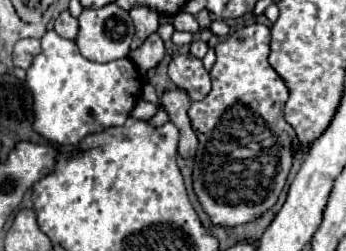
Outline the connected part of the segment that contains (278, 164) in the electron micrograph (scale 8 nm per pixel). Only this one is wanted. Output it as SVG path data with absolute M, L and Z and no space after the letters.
M253 23L217 43L217 61L211 69L213 89L189 109L199 137L193 189L211 221L223 227L249 223L271 209L293 163L291 145L295 145L295 131L283 119L283 105L289 93L267 61L269 39L269 27Z

